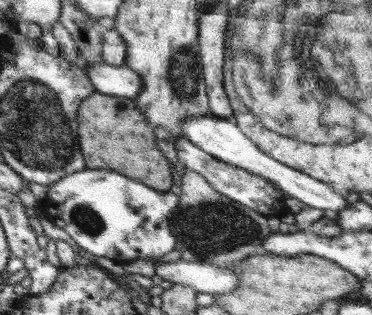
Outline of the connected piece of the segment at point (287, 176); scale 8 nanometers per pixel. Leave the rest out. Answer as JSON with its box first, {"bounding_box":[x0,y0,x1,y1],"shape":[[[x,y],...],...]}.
{"bounding_box":[182,114,350,210],"shape":[[[212,114],[205,116],[190,116],[182,122],[183,137],[199,145],[205,152],[212,153],[219,160],[227,164],[233,164],[239,168],[251,172],[253,175],[262,176],[265,180],[272,181],[283,192],[289,193],[289,196],[297,198],[313,208],[341,210],[350,207],[346,201],[346,196],[335,192],[327,183],[319,182],[316,178],[295,170],[274,158],[271,158],[266,152],[263,152],[255,145],[237,126],[234,117],[229,119],[215,117]]]}

